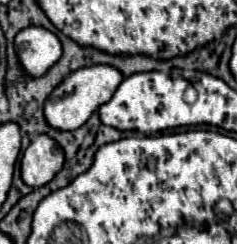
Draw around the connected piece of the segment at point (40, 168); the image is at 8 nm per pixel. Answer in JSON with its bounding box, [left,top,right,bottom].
[21,136,65,188]

